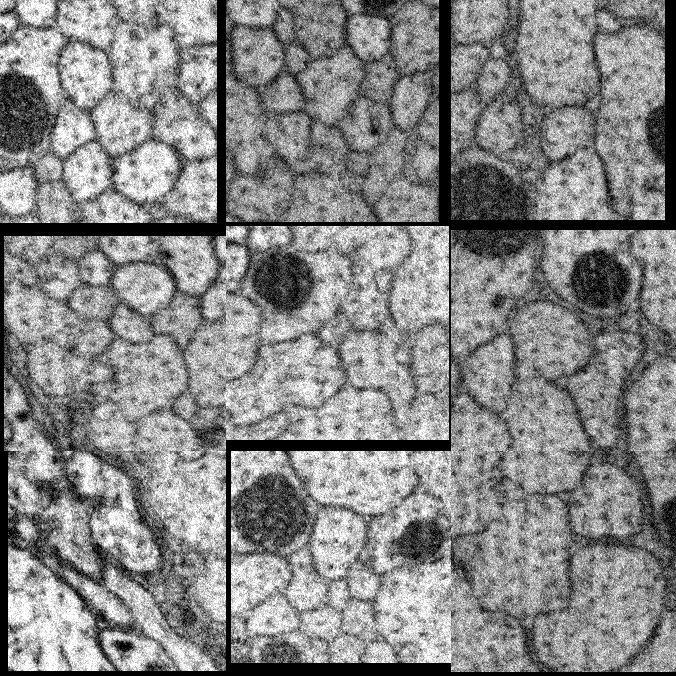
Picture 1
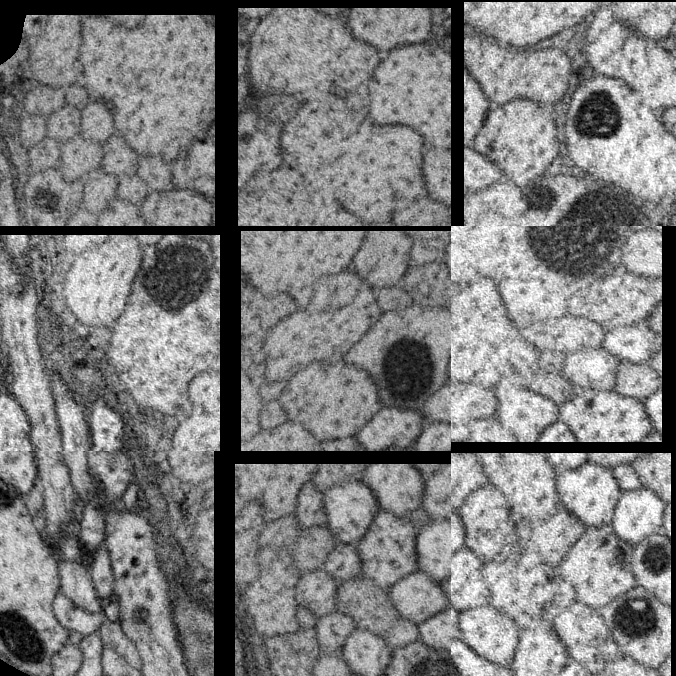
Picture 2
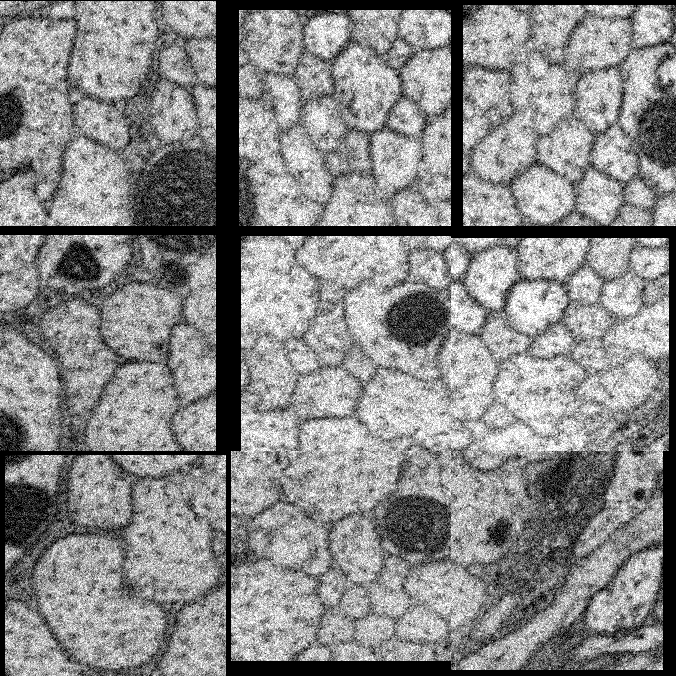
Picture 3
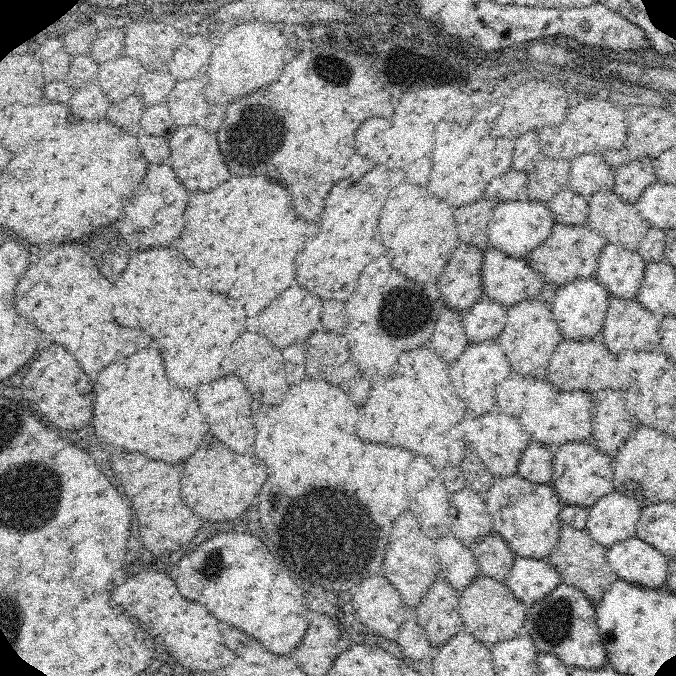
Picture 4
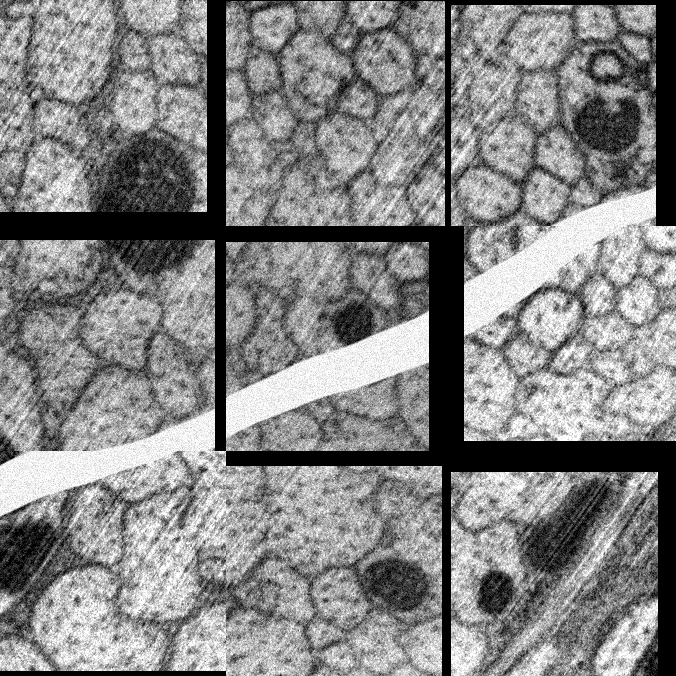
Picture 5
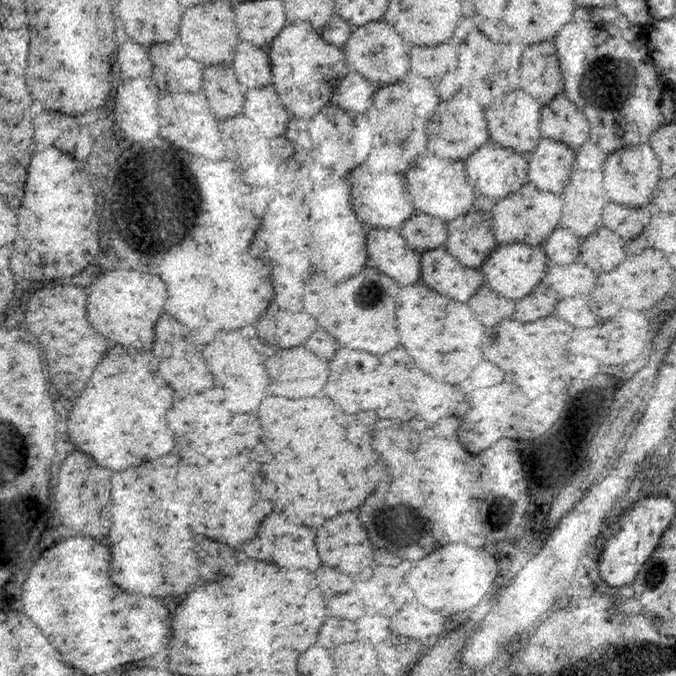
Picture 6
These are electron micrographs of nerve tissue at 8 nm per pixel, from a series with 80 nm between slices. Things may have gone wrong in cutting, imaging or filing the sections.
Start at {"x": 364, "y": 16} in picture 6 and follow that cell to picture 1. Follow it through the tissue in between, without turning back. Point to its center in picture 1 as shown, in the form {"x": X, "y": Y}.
{"x": 257, "y": 4}

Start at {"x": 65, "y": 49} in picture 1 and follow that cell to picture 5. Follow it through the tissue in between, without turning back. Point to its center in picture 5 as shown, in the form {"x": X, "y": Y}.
{"x": 539, "y": 97}

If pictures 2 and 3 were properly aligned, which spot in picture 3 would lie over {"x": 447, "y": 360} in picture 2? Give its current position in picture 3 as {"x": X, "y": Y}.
{"x": 384, "y": 285}

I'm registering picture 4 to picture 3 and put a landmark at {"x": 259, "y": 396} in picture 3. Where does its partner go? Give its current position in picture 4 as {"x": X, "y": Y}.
{"x": 236, "y": 367}

